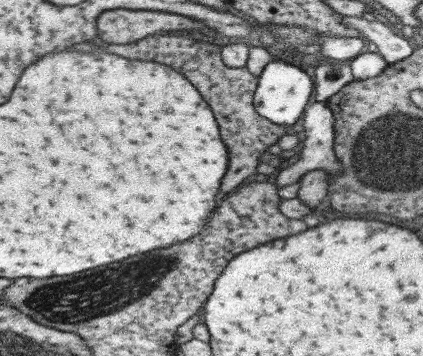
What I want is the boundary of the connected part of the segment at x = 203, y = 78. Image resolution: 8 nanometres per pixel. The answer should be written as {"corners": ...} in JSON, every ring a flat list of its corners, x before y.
{"corners":[[160,33,125,45,109,43,108,49,127,59,153,59,183,71,182,74,202,92,221,125,221,135,231,153,231,165,221,187,221,195,237,189,251,175,256,175,261,155,269,151,271,145,279,145,280,139,287,133,287,127,273,123,257,111,255,97,260,85,259,77,253,75,247,66,234,68,225,65,220,54,221,47,213,42]]}

